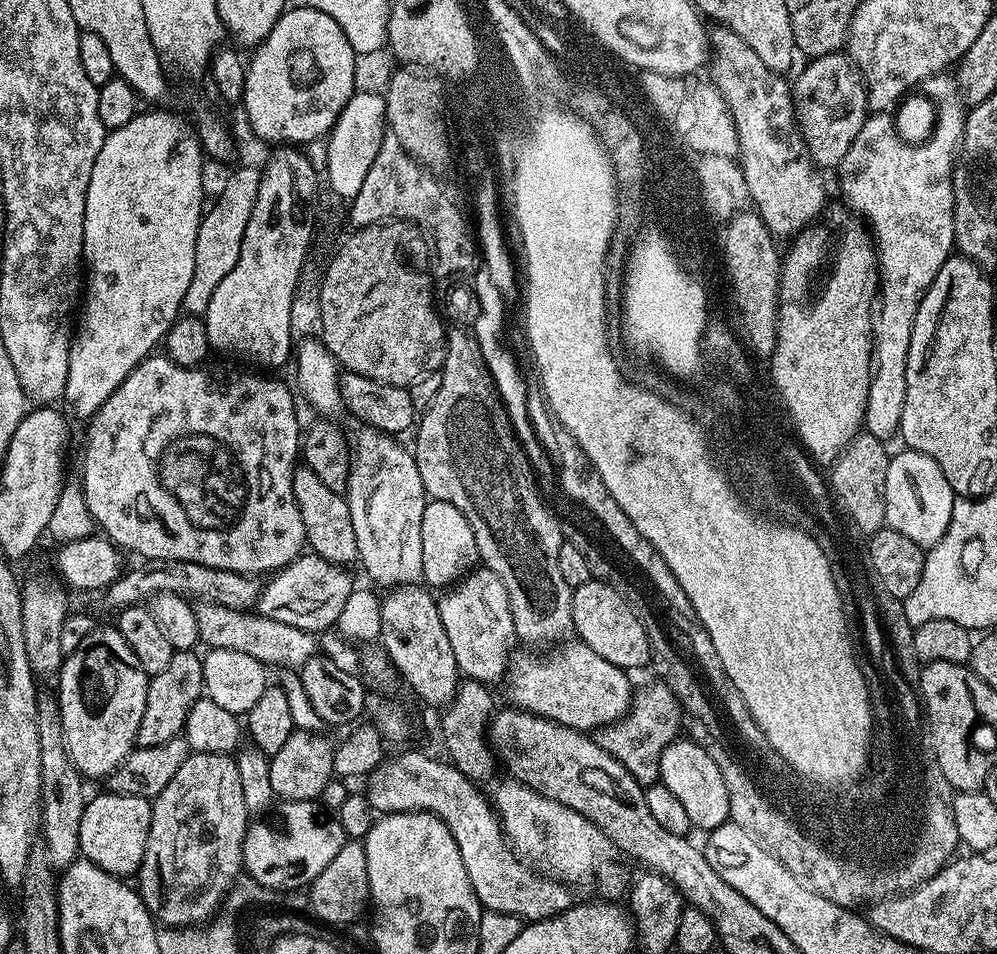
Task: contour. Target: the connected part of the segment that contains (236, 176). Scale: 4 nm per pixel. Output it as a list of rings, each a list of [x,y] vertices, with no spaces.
[[[236,168],[224,180],[220,193],[215,193],[213,210],[201,215],[198,226],[198,238],[194,250],[194,278],[190,278],[190,287],[186,290],[183,311],[189,316],[203,317],[204,311],[210,306],[210,298],[214,298],[214,290],[218,290],[218,282],[234,270],[234,262],[238,262],[238,250],[242,250],[242,234],[246,234],[246,222],[250,222],[250,210],[254,210],[254,198],[258,198],[261,169]]]

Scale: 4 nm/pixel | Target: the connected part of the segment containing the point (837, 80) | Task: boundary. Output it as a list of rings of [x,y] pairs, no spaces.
[[[843,51],[831,52],[825,56],[814,56],[792,84],[792,100],[796,103],[796,123],[800,125],[800,133],[808,147],[808,153],[816,167],[821,170],[839,169],[842,158],[846,158],[846,150],[850,150],[850,142],[858,138],[858,130],[862,130],[865,120],[870,115],[868,106],[868,89],[864,86],[864,78],[860,69],[852,63]]]

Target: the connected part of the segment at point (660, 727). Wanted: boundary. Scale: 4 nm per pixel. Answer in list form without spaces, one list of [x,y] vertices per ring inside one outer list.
[[[652,682],[649,688],[641,692],[639,689],[632,697],[632,707],[620,719],[599,729],[594,739],[598,746],[602,746],[602,750],[622,762],[622,766],[634,774],[639,784],[647,786],[659,781],[662,750],[666,750],[666,746],[670,746],[681,735],[680,716],[682,709],[675,694],[666,685]]]

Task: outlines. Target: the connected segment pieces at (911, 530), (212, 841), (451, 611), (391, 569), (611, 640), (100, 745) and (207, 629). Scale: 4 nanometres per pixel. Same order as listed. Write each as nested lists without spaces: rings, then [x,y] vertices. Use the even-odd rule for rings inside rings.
[[[903,450],[891,457],[886,470],[886,518],[885,525],[898,534],[906,534],[910,542],[922,549],[933,548],[946,534],[946,526],[950,526],[950,514],[954,510],[956,493],[952,491],[950,482],[946,482],[946,474],[930,458],[921,452]]]
[[[192,752],[186,758],[186,762],[182,762],[182,766],[178,766],[178,772],[174,774],[174,778],[170,778],[170,782],[166,782],[166,790],[162,790],[162,794],[158,794],[152,800],[152,817],[150,818],[150,834],[146,842],[146,850],[144,857],[140,863],[138,873],[138,891],[144,900],[145,906],[149,912],[161,925],[175,928],[185,929],[189,926],[200,926],[205,922],[212,920],[216,916],[218,909],[225,903],[225,896],[232,888],[238,876],[241,875],[244,859],[242,858],[242,845],[244,844],[244,835],[250,823],[250,813],[246,806],[246,801],[242,796],[241,779],[238,778],[238,766],[235,759],[227,752]]]
[[[476,566],[444,594],[438,600],[440,617],[461,673],[467,679],[478,680],[489,686],[495,685],[495,680],[503,681],[510,668],[508,651],[512,643],[517,643],[518,637],[510,610],[510,598],[506,594],[506,586],[502,586],[502,578],[498,578],[494,570]]]
[[[367,426],[357,427],[356,433],[350,436],[350,463],[348,465],[348,482],[346,485],[346,499],[350,506],[350,522],[354,522],[354,536],[356,536],[358,560],[367,574],[382,588],[400,587],[403,584],[419,583],[423,579],[422,570],[422,514],[426,503],[426,493],[422,486],[422,474],[418,474],[416,457],[411,451],[408,452],[399,444],[395,435],[379,432],[376,428]]]
[[[587,580],[575,588],[572,594],[572,627],[575,635],[594,650],[601,658],[606,658],[614,666],[625,670],[640,668],[652,658],[652,645],[642,630],[642,622],[634,618],[630,606],[616,591],[601,580]]]
[[[96,626],[82,638],[81,645],[73,653],[65,655],[58,681],[60,721],[64,735],[64,748],[70,754],[74,766],[85,778],[106,778],[128,757],[136,744],[138,726],[142,722],[142,710],[146,710],[149,675],[138,666],[134,650],[126,646],[126,638],[115,626]]]
[[[209,602],[197,603],[194,609],[200,644],[208,648],[238,650],[238,654],[250,654],[250,658],[254,658],[259,664],[273,664],[276,670],[298,670],[311,656],[317,655],[317,637],[306,630],[286,626],[286,622],[274,622],[250,610],[228,609]]]

